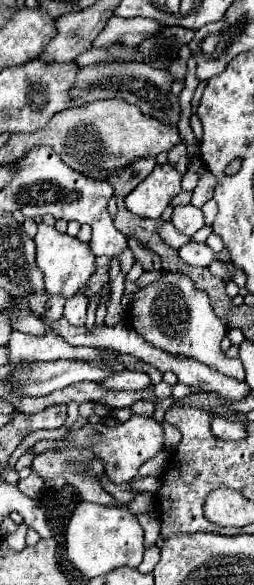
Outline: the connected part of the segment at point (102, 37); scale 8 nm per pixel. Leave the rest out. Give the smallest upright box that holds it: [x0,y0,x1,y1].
[93,17,159,49]

